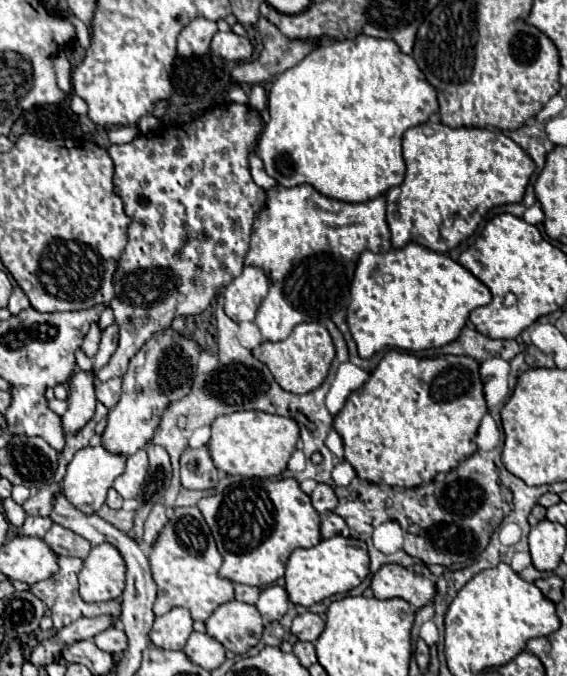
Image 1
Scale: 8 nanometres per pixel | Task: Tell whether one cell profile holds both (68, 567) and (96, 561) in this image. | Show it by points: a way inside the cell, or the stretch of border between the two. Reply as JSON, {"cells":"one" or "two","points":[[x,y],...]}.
{"cells":"two","points":[[84,561],[83,569],[78,577],[81,598],[88,603],[120,599]]}

